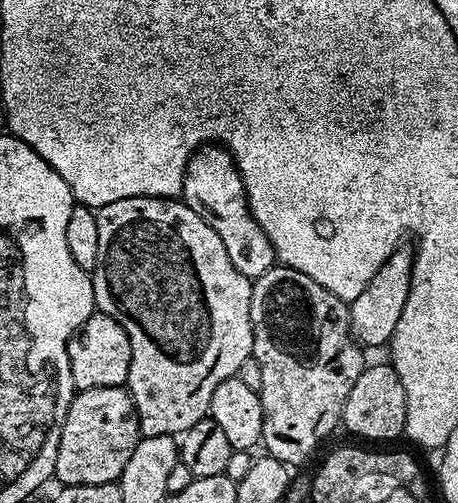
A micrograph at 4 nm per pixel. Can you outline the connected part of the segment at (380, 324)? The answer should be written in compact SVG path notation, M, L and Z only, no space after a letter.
M400 243L389 255L389 259L381 263L369 283L363 285L361 292L350 298L351 333L360 346L386 346L390 342L393 331L397 331L397 319L401 319L401 311L405 311L405 299L409 299L414 266L415 249L407 246L407 243Z

